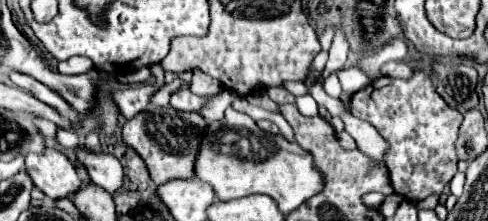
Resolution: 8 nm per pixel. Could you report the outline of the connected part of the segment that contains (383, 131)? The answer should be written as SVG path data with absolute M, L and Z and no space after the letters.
M414 71L412 79L390 79L390 77L382 77L378 81L374 81L372 85L360 89L358 93L352 95L350 99L350 111L352 115L372 123L376 127L376 131L386 139L388 143L388 151L384 155L384 165L388 167L390 173L390 181L392 181L392 189L406 197L406 199L424 199L432 193L442 193L446 183L450 183L450 179L456 173L456 137L458 137L458 127L462 121L462 115L452 111L448 107L448 103L434 91L430 79L426 77L426 73L422 71Z

